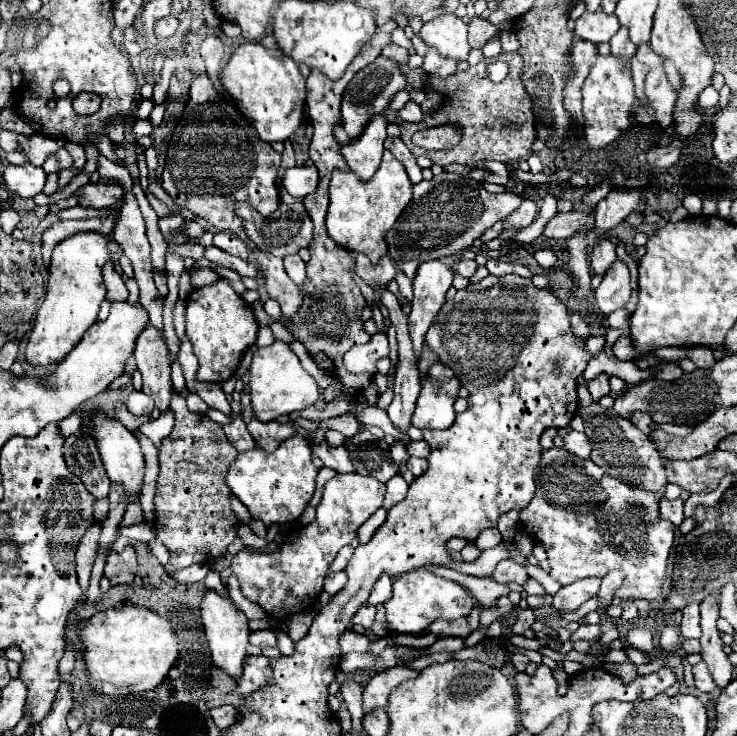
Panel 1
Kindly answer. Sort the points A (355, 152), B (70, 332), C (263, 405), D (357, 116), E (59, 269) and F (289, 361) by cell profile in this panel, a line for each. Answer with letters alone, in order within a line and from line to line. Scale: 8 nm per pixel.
A
B E
C F
D

